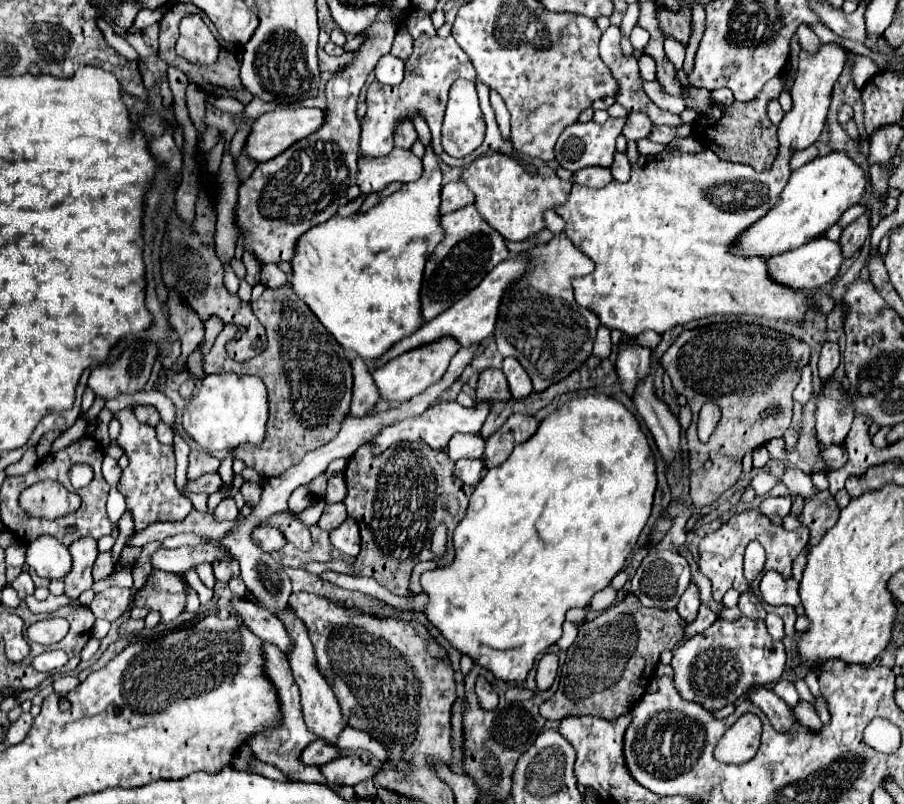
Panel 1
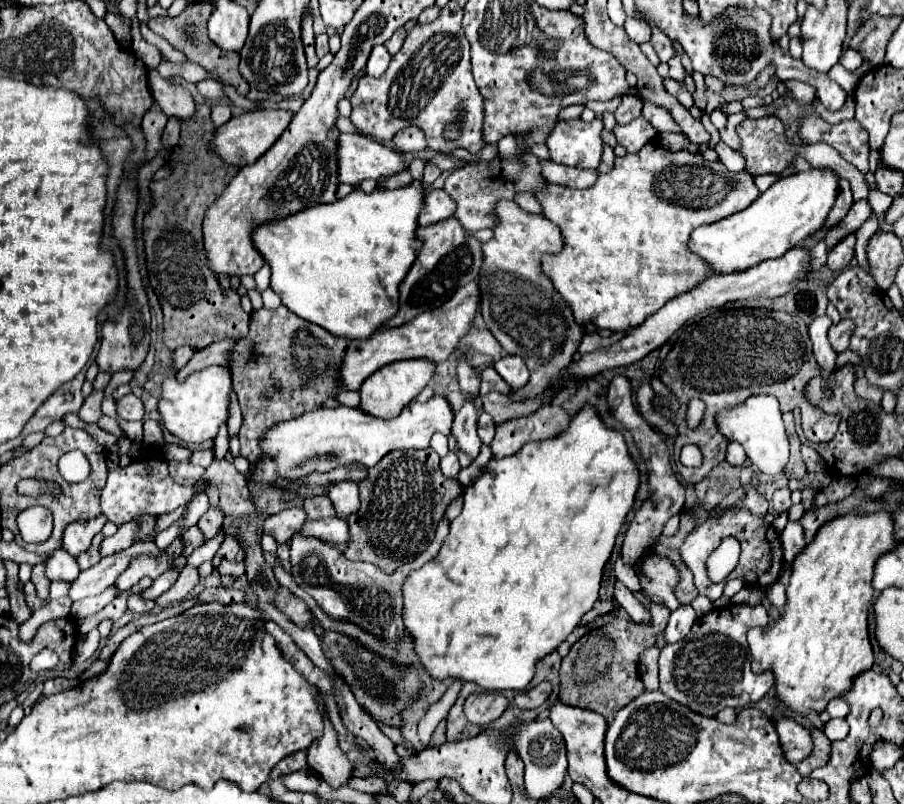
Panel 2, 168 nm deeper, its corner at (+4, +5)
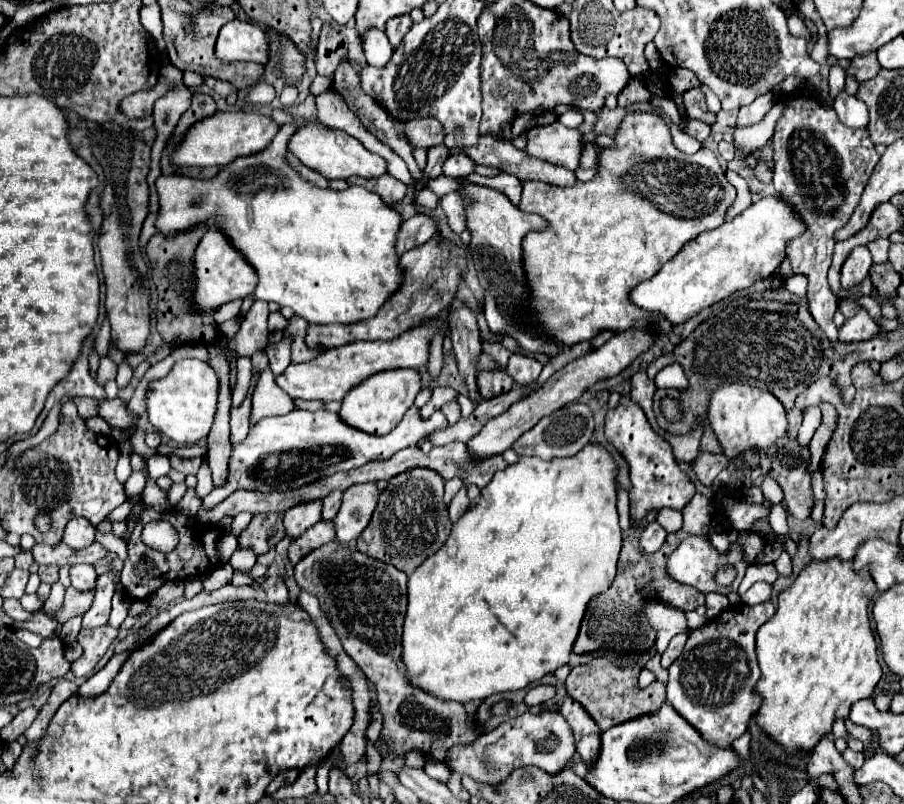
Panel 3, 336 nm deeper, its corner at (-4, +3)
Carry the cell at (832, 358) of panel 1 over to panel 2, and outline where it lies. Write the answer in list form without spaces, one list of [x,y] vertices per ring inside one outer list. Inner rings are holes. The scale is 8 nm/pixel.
[[[840,320],[838,324],[834,324],[828,330],[828,340],[836,352],[842,352],[850,346],[850,336],[852,336],[854,328],[856,328],[856,324],[852,320]]]

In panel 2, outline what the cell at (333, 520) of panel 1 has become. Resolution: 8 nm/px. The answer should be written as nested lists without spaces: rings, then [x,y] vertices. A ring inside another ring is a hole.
[[[314,496],[314,498],[308,498],[304,500],[304,510],[308,514],[308,518],[312,520],[320,520],[320,518],[328,518],[334,514],[334,508],[332,508],[332,502],[328,496]]]

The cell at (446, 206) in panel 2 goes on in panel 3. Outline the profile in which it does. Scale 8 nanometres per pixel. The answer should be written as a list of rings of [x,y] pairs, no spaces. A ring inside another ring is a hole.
[[[428,212],[416,214],[402,224],[396,250],[398,250],[398,254],[404,254],[406,250],[428,242],[438,232],[440,232],[440,226],[438,226],[438,220],[434,214],[428,214]]]

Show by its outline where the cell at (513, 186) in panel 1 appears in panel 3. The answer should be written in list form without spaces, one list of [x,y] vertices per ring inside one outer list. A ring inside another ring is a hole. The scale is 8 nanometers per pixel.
[[[454,190],[454,192],[446,194],[440,200],[440,204],[444,208],[444,214],[448,218],[448,226],[452,228],[452,232],[462,234],[466,230],[466,200],[464,200],[464,196],[458,190]]]

